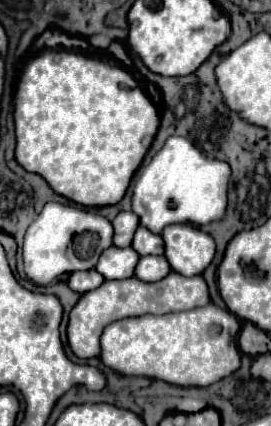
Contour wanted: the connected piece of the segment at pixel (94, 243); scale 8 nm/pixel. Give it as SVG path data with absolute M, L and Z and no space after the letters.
M48 202L36 220L28 226L24 236L24 272L40 286L50 284L62 274L76 270L90 270L96 266L98 256L112 246L112 222L100 214L88 212L74 204Z

